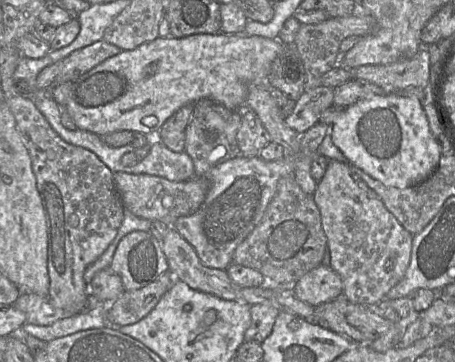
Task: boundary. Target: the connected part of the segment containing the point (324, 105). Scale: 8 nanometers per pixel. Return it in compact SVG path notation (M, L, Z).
M319 86L305 90L295 102L291 115L285 118L286 124L299 134L303 134L319 122L323 111L333 105L334 88Z

